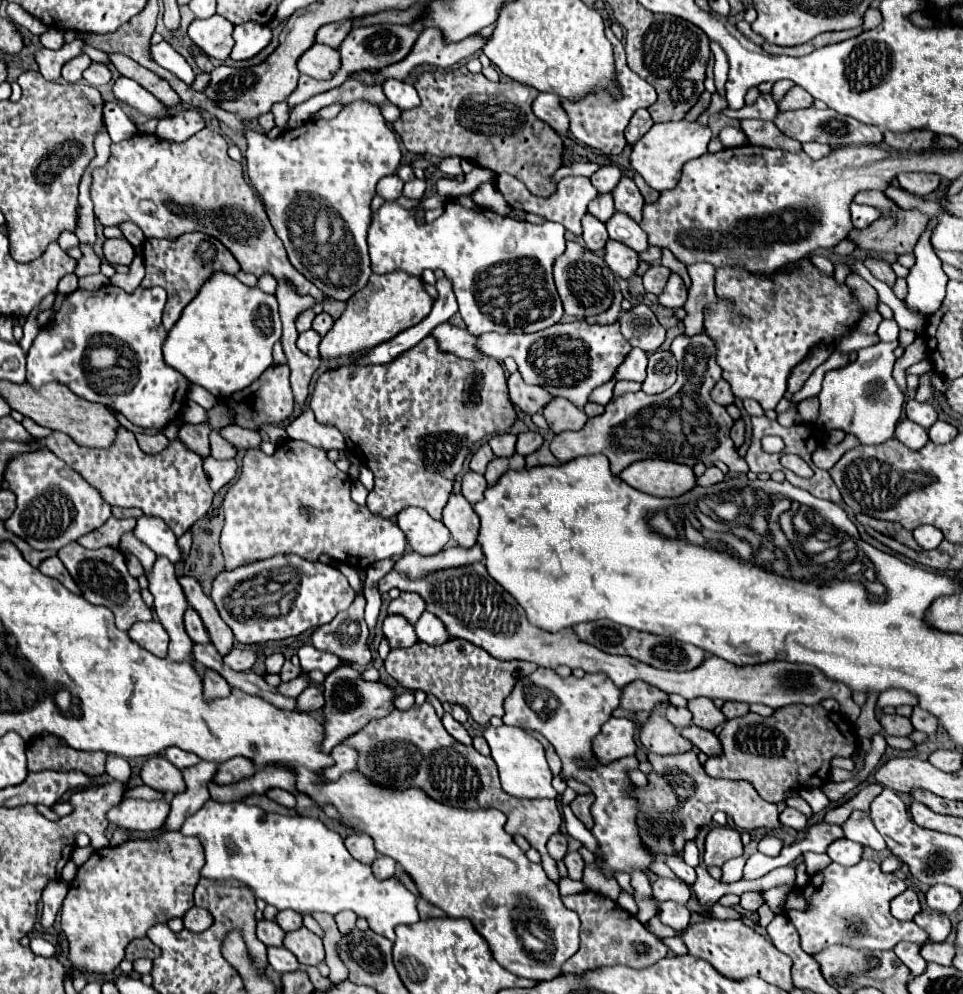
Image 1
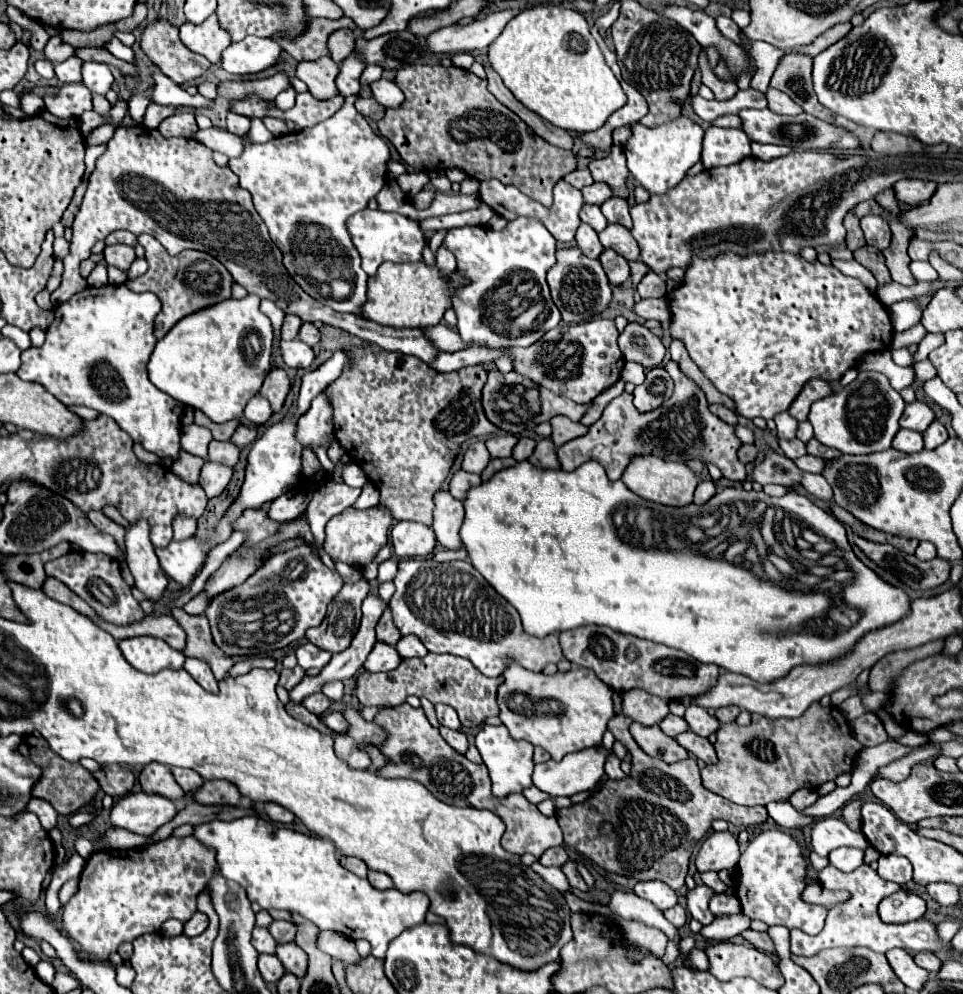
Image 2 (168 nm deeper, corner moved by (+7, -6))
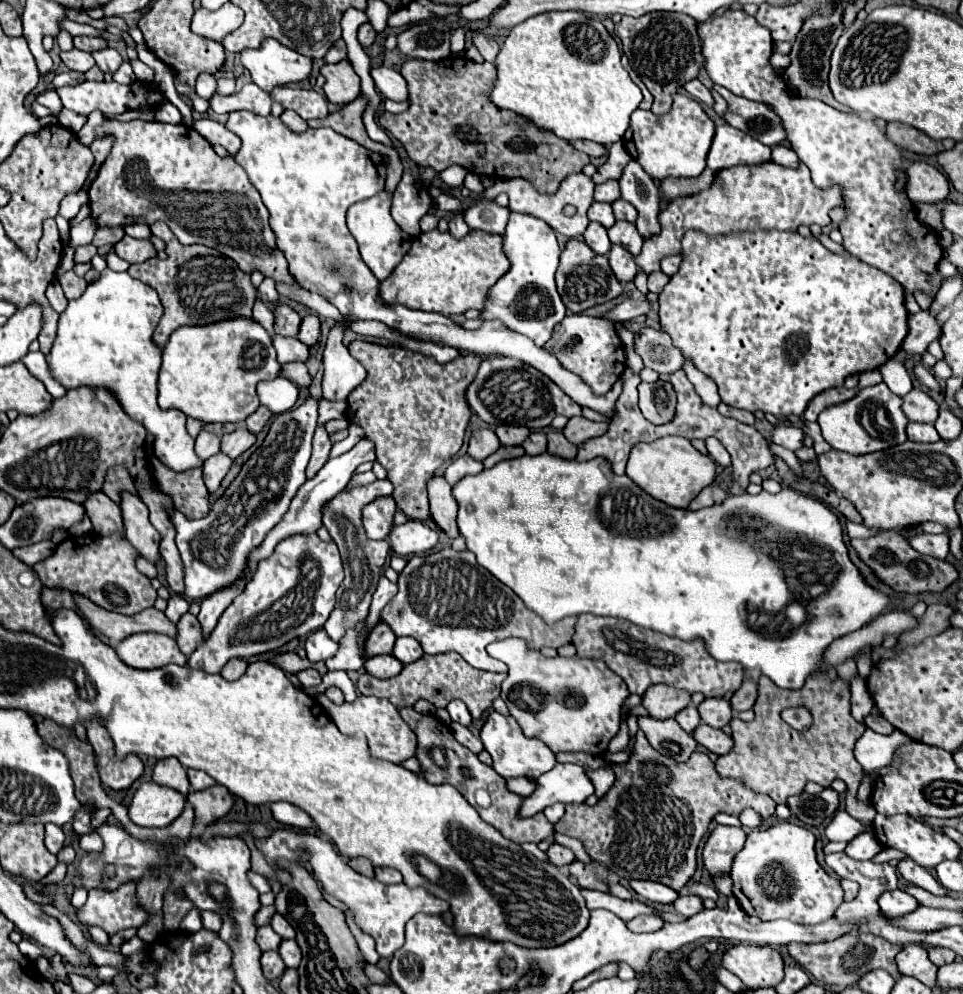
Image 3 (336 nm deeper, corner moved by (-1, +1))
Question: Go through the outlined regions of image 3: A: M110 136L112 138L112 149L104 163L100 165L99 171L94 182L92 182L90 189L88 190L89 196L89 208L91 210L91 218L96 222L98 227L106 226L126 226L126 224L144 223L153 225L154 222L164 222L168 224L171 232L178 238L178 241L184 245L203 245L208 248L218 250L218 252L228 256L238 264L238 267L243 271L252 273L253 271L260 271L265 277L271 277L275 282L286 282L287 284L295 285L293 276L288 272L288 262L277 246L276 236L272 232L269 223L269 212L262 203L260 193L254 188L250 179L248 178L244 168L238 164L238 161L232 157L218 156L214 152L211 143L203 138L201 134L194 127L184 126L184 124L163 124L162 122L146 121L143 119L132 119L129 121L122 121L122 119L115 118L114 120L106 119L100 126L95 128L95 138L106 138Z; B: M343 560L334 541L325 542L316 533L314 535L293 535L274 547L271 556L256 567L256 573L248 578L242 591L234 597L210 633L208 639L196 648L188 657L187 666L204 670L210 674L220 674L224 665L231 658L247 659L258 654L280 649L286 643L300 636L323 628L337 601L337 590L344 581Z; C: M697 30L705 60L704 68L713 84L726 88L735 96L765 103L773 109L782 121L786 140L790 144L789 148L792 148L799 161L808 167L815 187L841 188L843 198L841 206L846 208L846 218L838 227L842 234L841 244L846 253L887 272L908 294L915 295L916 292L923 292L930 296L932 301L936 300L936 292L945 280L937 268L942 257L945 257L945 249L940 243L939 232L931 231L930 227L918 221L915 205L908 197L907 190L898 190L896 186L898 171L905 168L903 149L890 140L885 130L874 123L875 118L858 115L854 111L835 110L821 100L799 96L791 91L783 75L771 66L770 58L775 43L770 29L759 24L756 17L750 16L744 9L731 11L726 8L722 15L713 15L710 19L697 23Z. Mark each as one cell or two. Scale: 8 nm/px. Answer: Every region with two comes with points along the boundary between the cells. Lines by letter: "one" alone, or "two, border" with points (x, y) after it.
A: one
B: one
C: one

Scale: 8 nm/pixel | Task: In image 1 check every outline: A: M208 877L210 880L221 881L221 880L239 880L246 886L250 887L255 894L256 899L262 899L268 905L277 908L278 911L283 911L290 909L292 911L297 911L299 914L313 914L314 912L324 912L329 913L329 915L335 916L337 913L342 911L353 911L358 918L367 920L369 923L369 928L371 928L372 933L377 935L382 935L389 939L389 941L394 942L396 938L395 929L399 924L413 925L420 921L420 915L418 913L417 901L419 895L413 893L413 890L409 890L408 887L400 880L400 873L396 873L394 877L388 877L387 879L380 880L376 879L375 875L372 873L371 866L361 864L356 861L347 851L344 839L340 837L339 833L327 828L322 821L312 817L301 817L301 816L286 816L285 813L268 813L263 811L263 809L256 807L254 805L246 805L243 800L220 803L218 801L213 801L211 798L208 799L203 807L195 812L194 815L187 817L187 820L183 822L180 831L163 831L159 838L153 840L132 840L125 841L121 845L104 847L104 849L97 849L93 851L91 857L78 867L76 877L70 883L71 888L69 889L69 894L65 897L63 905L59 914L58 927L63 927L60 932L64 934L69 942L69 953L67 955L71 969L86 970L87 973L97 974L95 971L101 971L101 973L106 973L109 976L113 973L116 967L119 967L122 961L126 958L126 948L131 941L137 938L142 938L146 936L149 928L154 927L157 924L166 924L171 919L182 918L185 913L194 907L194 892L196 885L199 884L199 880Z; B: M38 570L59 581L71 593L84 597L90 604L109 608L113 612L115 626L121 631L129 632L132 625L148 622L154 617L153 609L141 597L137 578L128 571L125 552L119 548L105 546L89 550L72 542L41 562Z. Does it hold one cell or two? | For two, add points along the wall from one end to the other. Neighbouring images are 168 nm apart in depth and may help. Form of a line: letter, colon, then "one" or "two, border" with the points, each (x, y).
A: two, border (179, 832), (195, 836), (200, 841), (205, 858), (200, 872), (202, 877)
B: two, border (54, 553), (78, 586), (82, 595)

